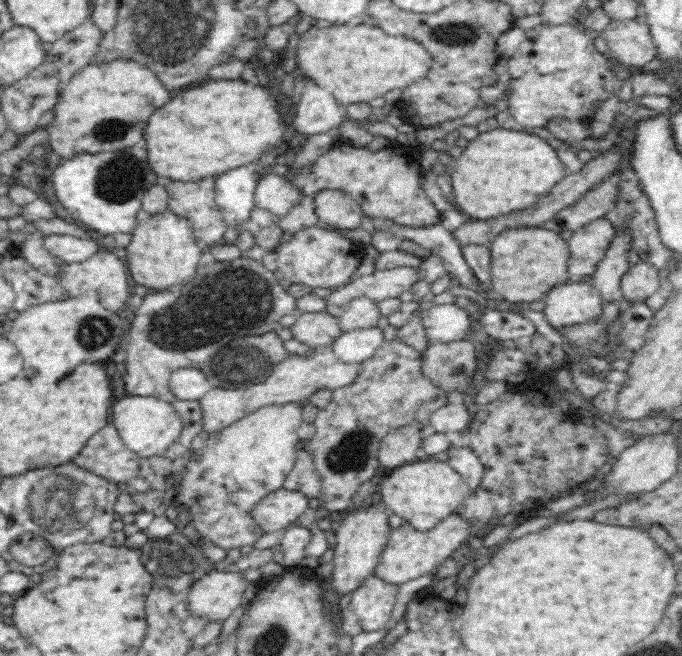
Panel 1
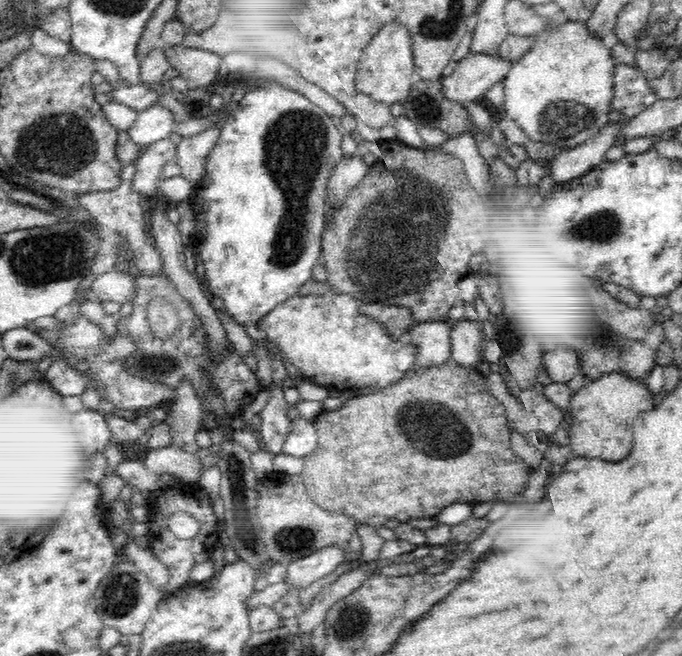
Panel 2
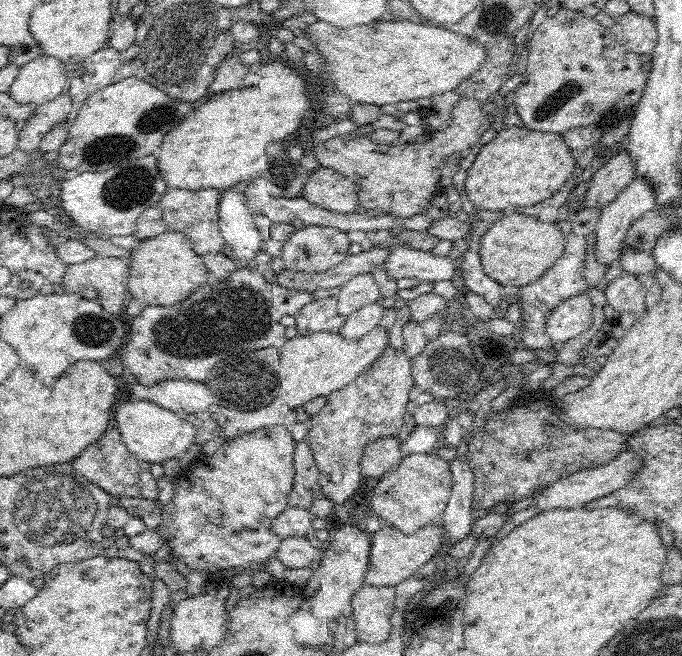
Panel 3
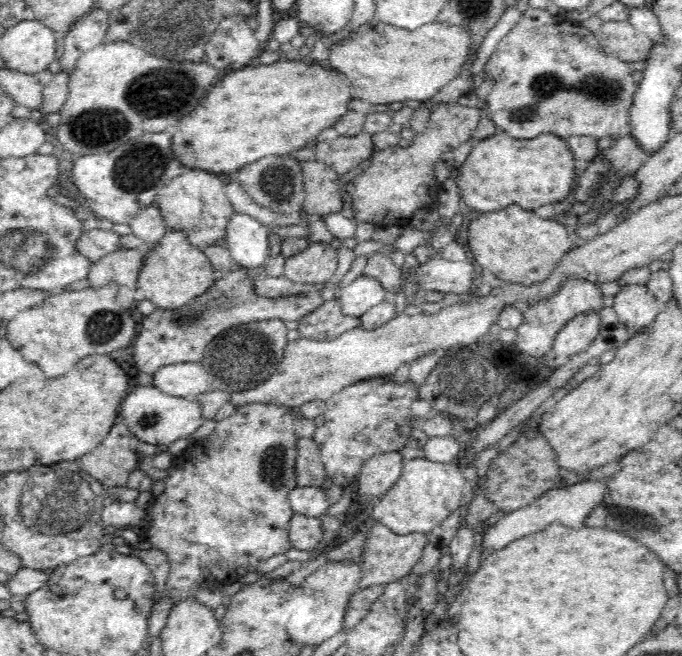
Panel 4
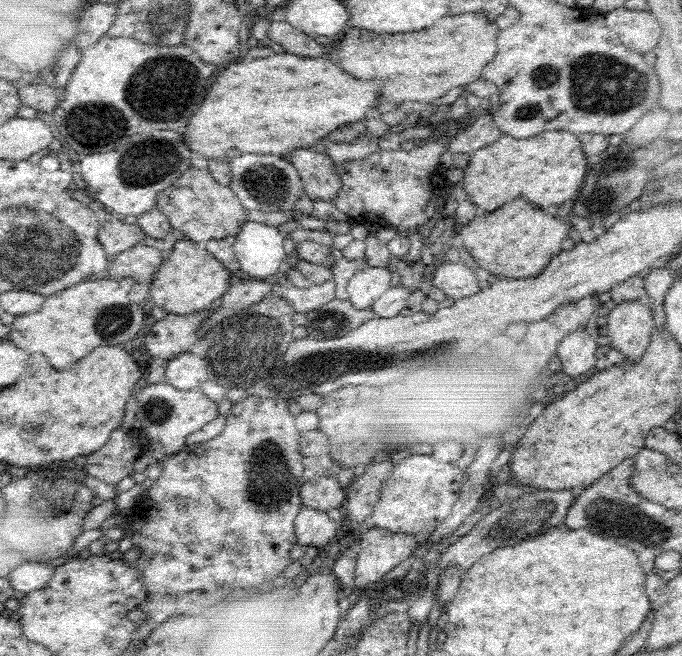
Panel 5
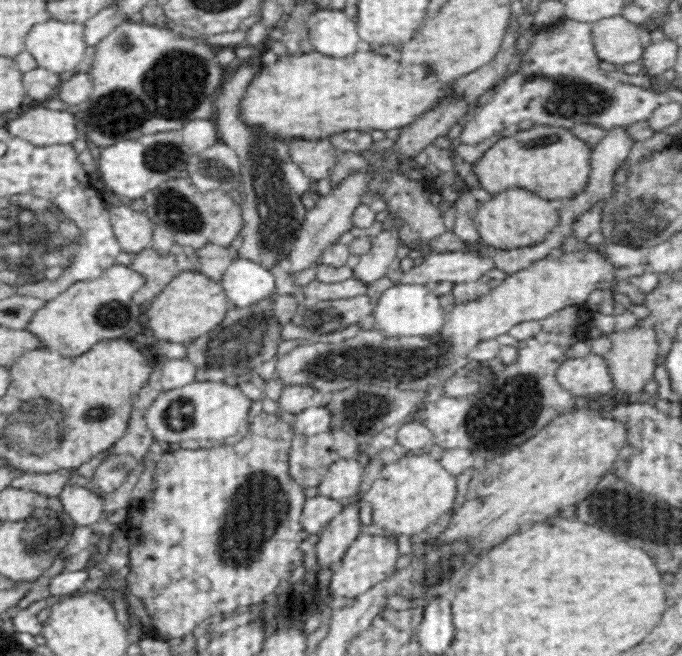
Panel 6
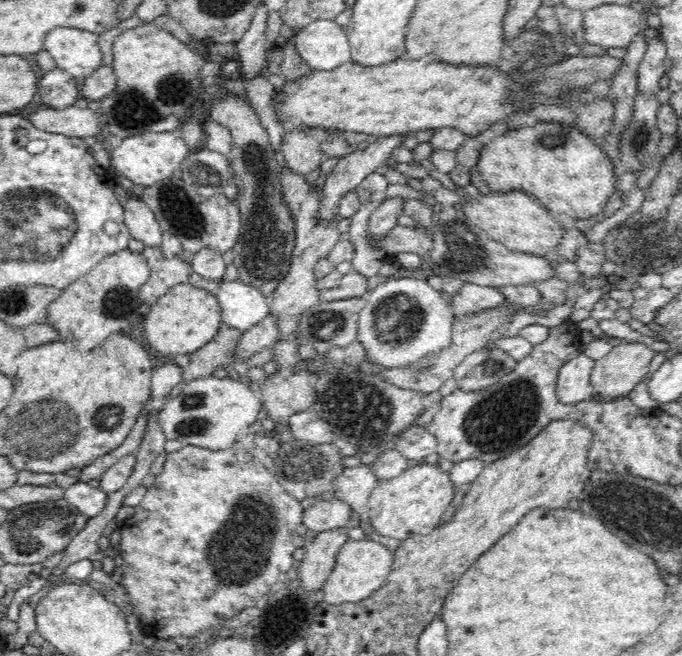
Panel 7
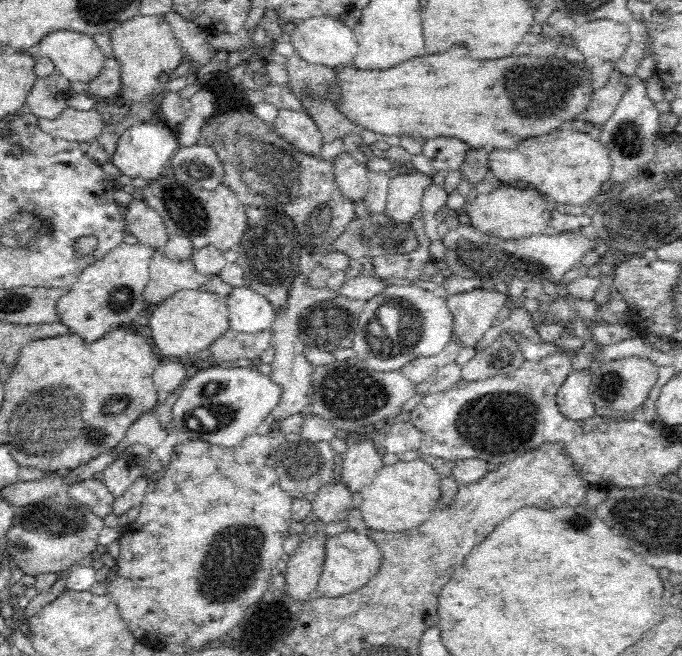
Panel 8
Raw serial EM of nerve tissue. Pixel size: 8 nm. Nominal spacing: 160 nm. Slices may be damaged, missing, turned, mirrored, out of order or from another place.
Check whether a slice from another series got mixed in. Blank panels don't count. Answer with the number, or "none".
2

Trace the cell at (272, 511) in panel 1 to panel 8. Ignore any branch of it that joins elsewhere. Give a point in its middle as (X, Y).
(362, 461)

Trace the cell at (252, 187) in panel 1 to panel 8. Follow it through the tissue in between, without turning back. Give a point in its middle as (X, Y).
(250, 313)

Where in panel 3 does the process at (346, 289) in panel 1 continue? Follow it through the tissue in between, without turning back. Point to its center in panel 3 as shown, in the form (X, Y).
(403, 263)

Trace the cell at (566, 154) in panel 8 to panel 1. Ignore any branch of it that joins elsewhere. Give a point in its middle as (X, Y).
(504, 170)

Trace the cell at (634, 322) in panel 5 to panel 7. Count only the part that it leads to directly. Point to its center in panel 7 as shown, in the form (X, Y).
(617, 373)

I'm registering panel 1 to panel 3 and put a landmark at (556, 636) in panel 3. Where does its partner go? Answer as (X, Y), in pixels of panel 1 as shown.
(558, 653)

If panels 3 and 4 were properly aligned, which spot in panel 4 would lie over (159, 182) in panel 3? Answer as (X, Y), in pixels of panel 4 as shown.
(160, 168)

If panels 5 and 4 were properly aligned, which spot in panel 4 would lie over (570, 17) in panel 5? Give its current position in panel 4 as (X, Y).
(557, 24)

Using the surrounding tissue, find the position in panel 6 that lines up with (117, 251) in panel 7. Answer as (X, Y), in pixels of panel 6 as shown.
(114, 258)

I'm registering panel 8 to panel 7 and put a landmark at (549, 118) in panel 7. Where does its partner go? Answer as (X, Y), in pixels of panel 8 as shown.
(549, 121)

